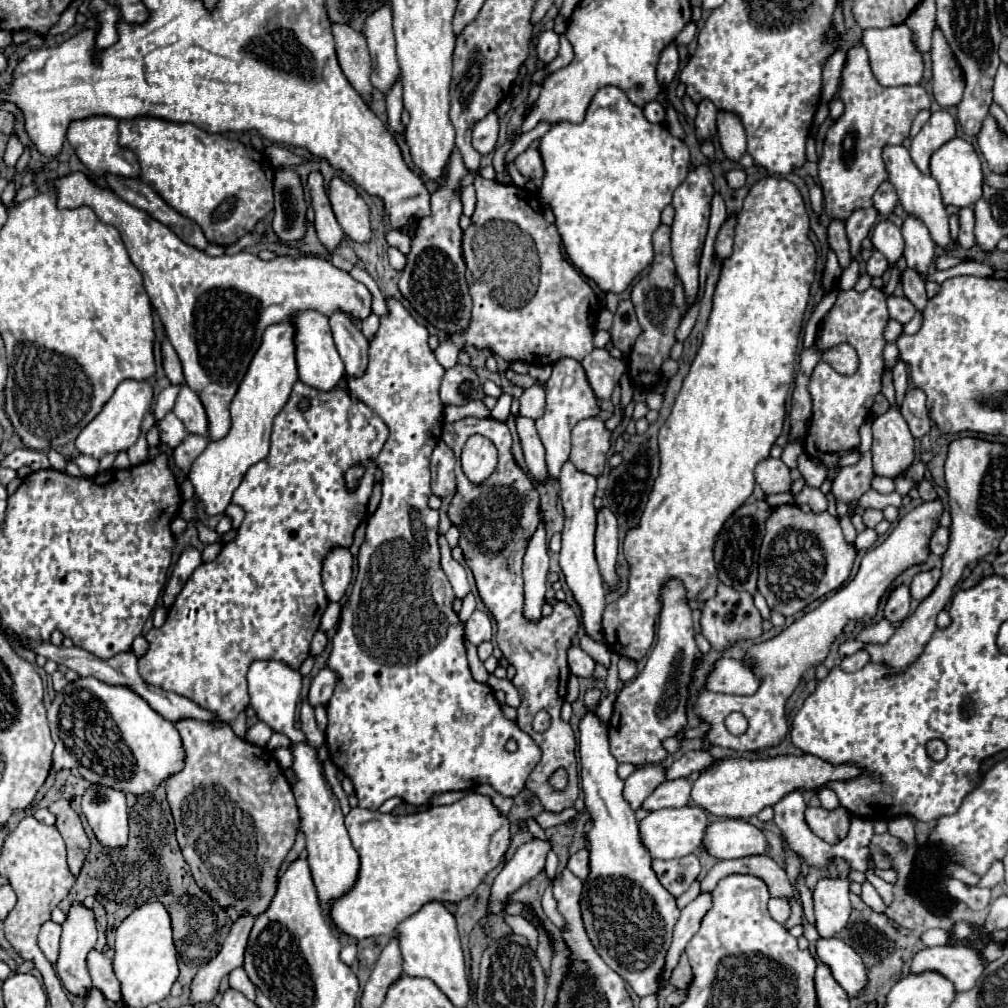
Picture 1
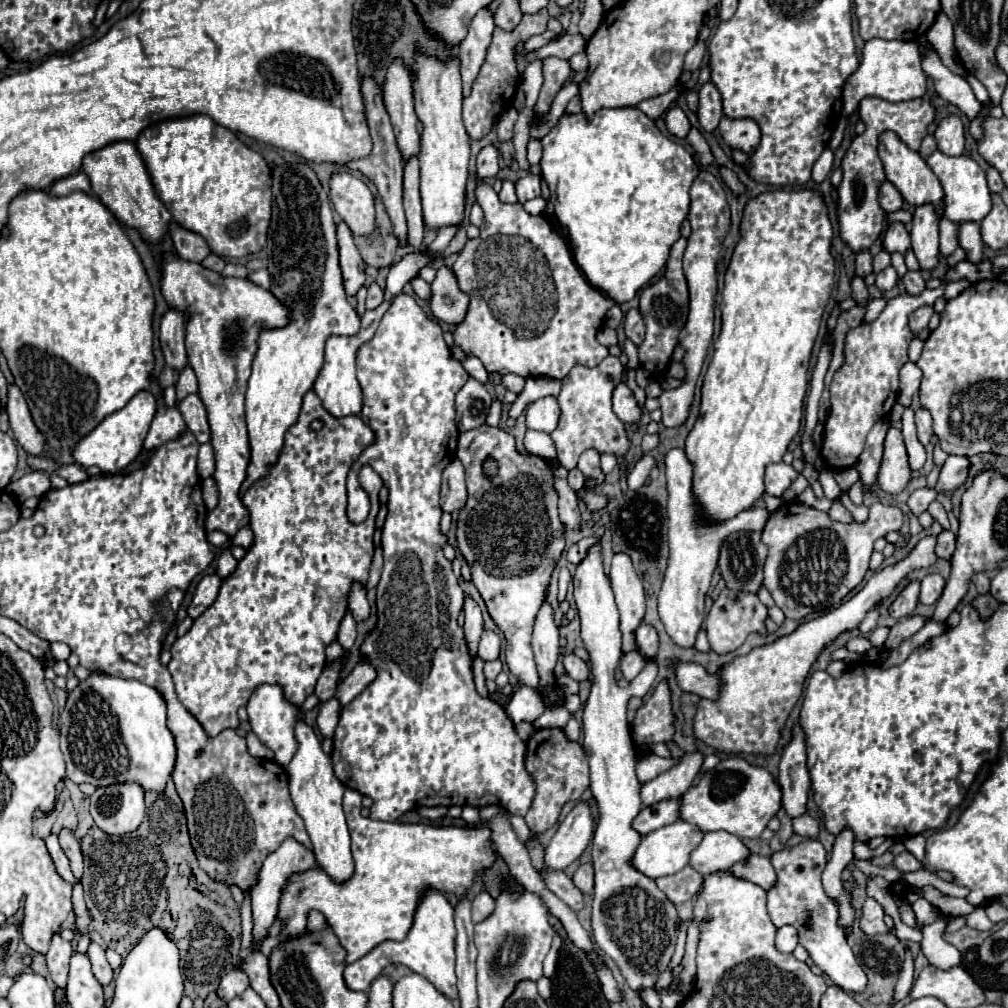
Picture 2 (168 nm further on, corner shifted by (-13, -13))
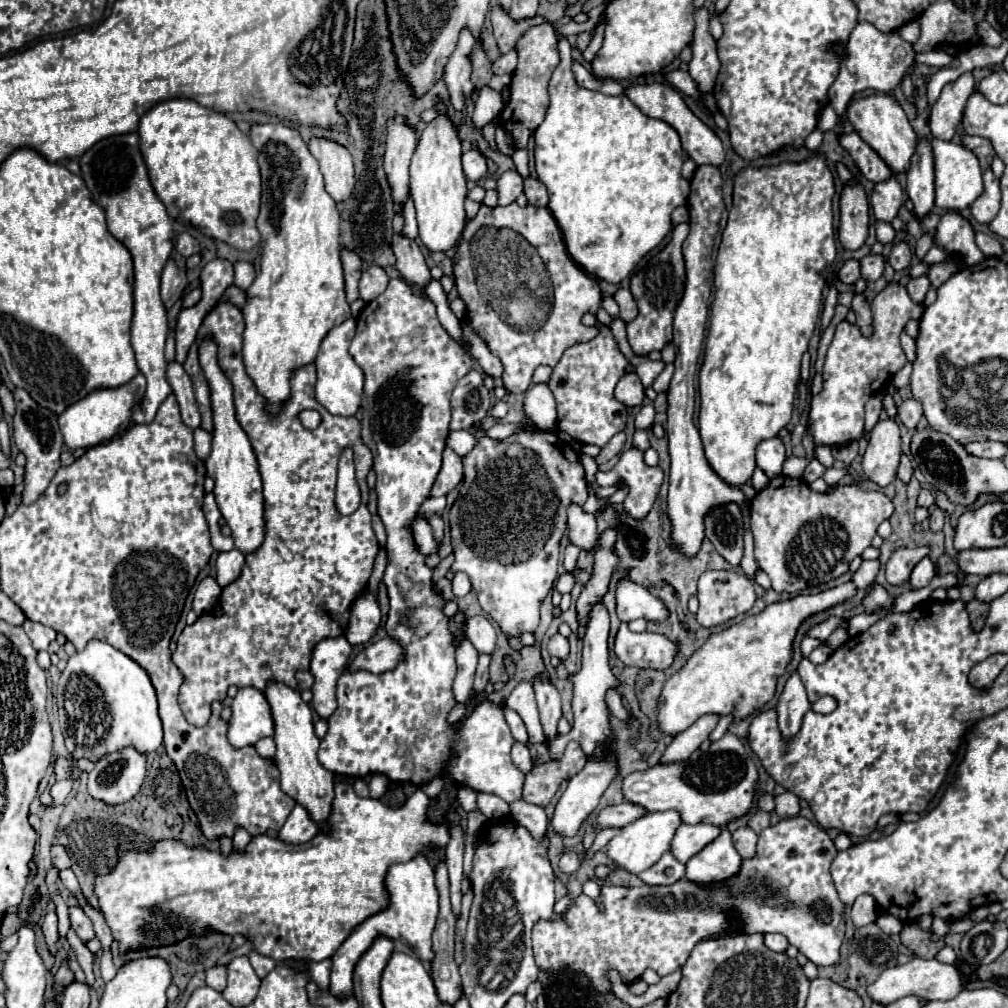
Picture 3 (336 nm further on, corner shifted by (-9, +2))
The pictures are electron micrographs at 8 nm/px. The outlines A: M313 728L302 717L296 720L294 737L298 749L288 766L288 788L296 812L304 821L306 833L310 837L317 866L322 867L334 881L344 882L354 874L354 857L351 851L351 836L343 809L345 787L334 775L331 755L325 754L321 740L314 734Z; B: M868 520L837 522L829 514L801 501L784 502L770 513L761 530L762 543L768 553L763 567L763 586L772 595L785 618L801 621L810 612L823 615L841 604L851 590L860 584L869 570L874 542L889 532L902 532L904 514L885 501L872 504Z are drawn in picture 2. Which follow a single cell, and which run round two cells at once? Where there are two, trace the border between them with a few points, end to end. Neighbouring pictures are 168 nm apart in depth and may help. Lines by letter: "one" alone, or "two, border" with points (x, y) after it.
A: one
B: one

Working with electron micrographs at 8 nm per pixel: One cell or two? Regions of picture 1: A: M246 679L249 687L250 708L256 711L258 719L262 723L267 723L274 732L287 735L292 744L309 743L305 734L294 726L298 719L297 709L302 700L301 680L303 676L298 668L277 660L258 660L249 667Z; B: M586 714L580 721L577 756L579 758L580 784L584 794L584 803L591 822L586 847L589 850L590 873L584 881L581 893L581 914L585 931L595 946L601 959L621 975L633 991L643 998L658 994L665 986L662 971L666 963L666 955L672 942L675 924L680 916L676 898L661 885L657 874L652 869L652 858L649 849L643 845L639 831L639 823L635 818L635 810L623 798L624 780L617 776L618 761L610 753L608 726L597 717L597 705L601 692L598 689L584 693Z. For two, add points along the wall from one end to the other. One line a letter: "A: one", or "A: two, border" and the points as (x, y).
A: one
B: one

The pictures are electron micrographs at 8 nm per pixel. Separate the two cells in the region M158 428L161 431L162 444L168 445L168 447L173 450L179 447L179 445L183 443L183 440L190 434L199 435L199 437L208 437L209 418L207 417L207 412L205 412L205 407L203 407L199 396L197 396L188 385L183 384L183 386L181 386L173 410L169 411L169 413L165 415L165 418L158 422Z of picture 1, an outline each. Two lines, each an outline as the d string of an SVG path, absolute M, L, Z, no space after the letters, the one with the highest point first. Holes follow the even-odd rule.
M188 385L181 386L180 393L175 400L173 414L184 423L189 434L208 437L209 418L199 396Z
M169 411L165 418L158 422L158 428L161 431L162 444L168 445L173 450L190 435L181 419L178 419L172 411Z

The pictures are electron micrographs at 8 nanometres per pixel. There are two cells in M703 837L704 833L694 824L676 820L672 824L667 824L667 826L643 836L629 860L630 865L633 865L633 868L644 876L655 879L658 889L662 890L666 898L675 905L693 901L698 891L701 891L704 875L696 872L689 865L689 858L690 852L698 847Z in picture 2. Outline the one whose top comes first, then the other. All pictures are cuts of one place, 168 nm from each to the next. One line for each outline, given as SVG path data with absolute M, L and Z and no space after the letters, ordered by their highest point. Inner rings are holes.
M676 820L672 824L667 824L667 826L658 828L658 830L643 836L629 860L630 865L633 865L633 868L644 874L644 876L652 879L670 876L689 865L690 852L698 847L703 837L704 833L694 824L689 824L684 820Z
M686 865L679 872L655 879L656 886L675 905L693 901L698 891L701 891L704 875Z

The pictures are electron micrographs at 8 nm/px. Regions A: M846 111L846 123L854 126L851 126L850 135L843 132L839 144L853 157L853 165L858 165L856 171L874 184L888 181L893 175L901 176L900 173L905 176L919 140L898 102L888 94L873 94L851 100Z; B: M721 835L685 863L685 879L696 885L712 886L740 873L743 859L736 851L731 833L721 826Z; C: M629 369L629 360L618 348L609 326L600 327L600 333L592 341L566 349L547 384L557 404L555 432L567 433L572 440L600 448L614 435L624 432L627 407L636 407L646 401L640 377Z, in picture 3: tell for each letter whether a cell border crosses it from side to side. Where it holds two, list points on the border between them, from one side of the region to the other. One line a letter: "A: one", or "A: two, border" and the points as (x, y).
A: two, border (852, 130), (854, 129), (857, 132), (894, 174)
B: one
C: two, border (628, 369), (613, 388), (613, 395), (626, 407)

